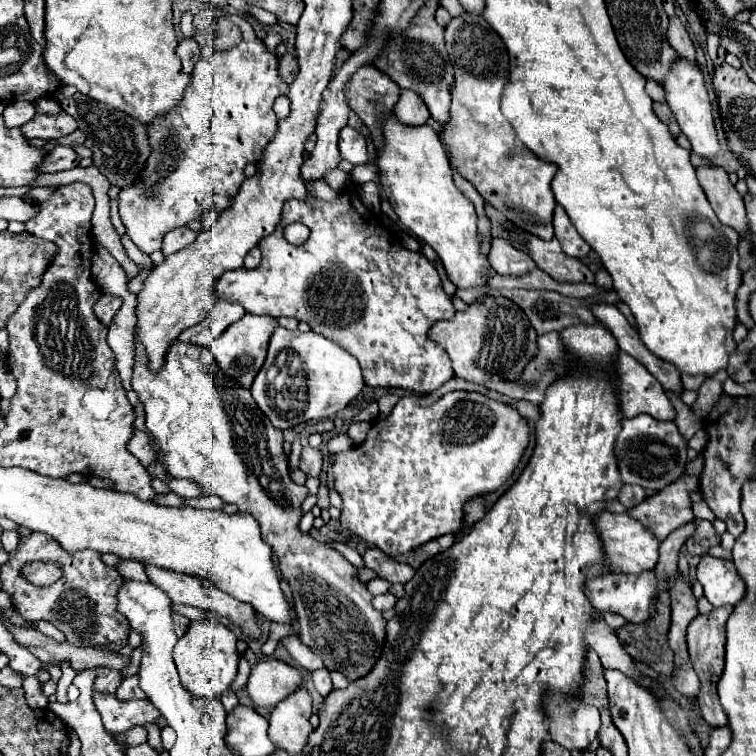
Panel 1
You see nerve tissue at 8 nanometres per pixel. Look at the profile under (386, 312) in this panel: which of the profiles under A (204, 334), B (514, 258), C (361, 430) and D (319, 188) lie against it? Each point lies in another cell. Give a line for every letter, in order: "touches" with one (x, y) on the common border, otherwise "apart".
A: touches (233, 302)
B: apart
C: apart
D: touches (329, 201)

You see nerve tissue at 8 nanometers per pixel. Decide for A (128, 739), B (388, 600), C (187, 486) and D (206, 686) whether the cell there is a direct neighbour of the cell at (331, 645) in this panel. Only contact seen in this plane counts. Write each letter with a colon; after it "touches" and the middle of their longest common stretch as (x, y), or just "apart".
A: apart
B: touches (374, 607)
C: touches (191, 481)
D: apart

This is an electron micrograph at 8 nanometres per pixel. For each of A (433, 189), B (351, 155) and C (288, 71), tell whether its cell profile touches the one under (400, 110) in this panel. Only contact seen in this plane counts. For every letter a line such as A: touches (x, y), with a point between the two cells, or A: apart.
A: touches (406, 124)
B: apart
C: apart

